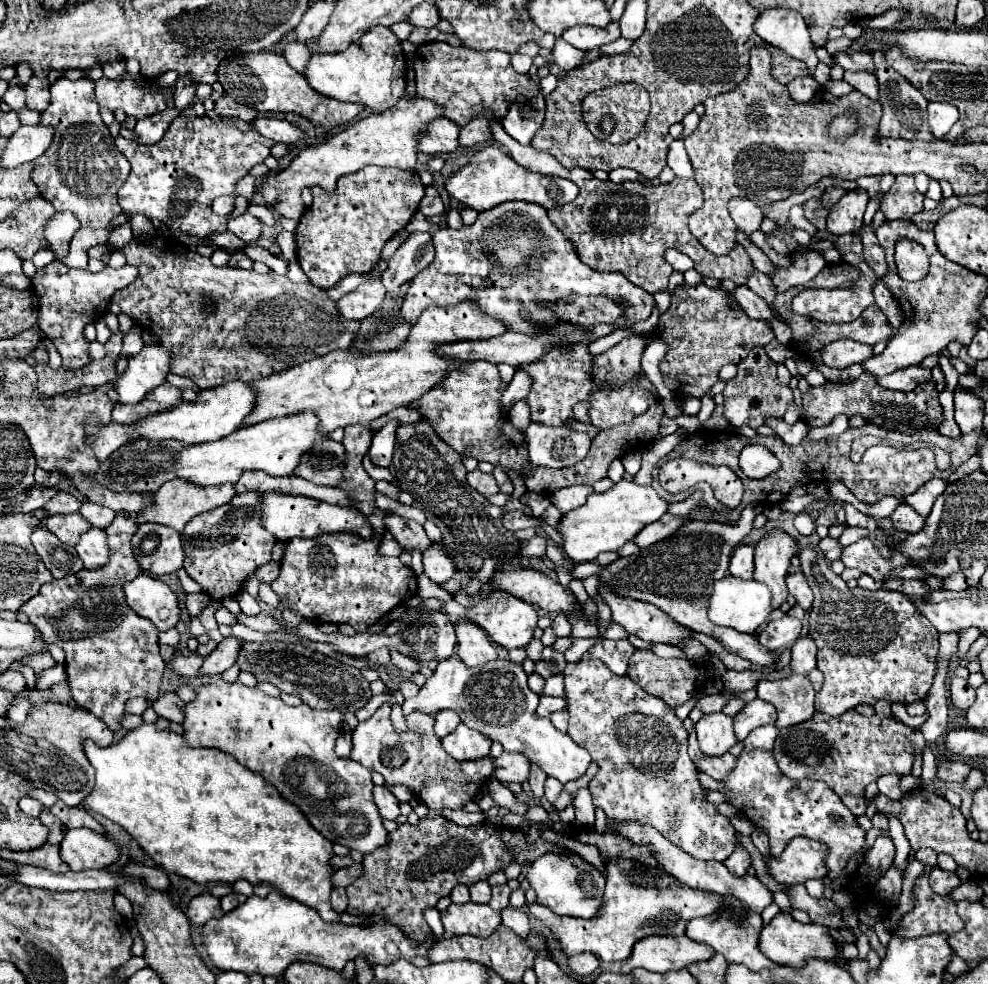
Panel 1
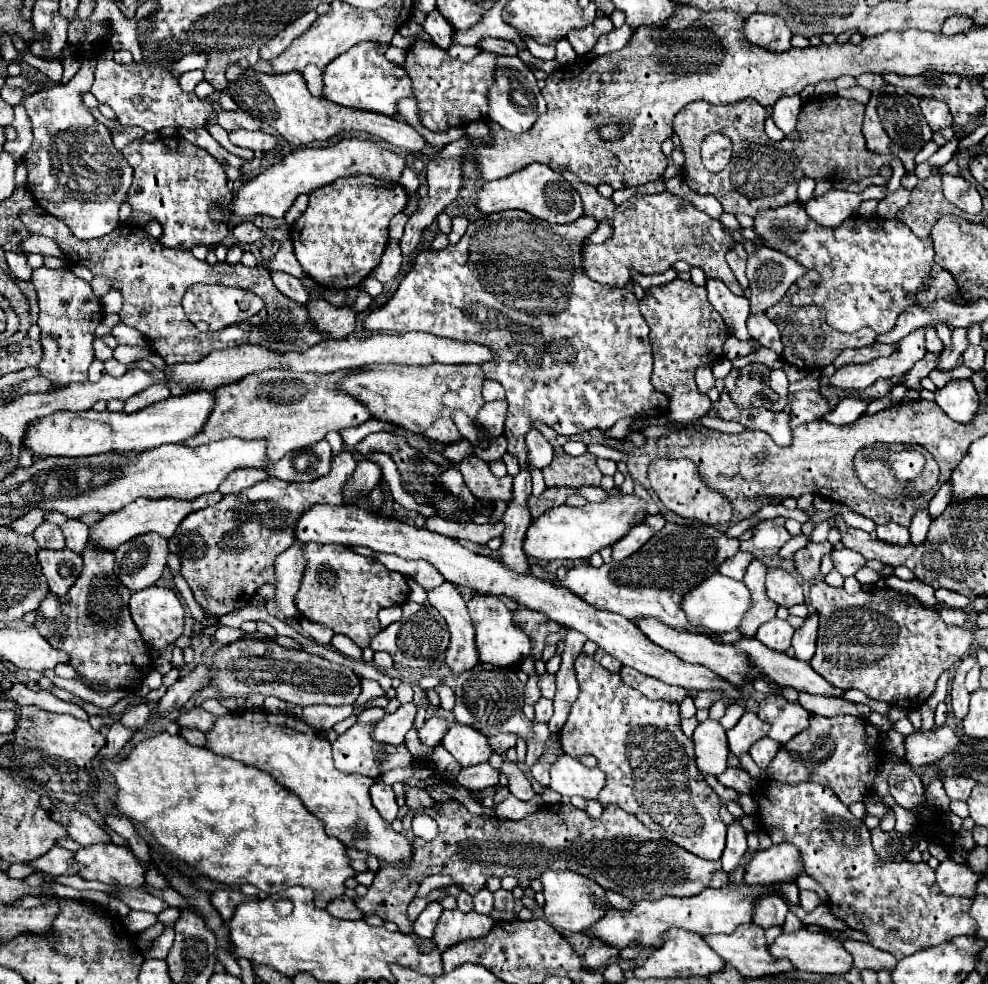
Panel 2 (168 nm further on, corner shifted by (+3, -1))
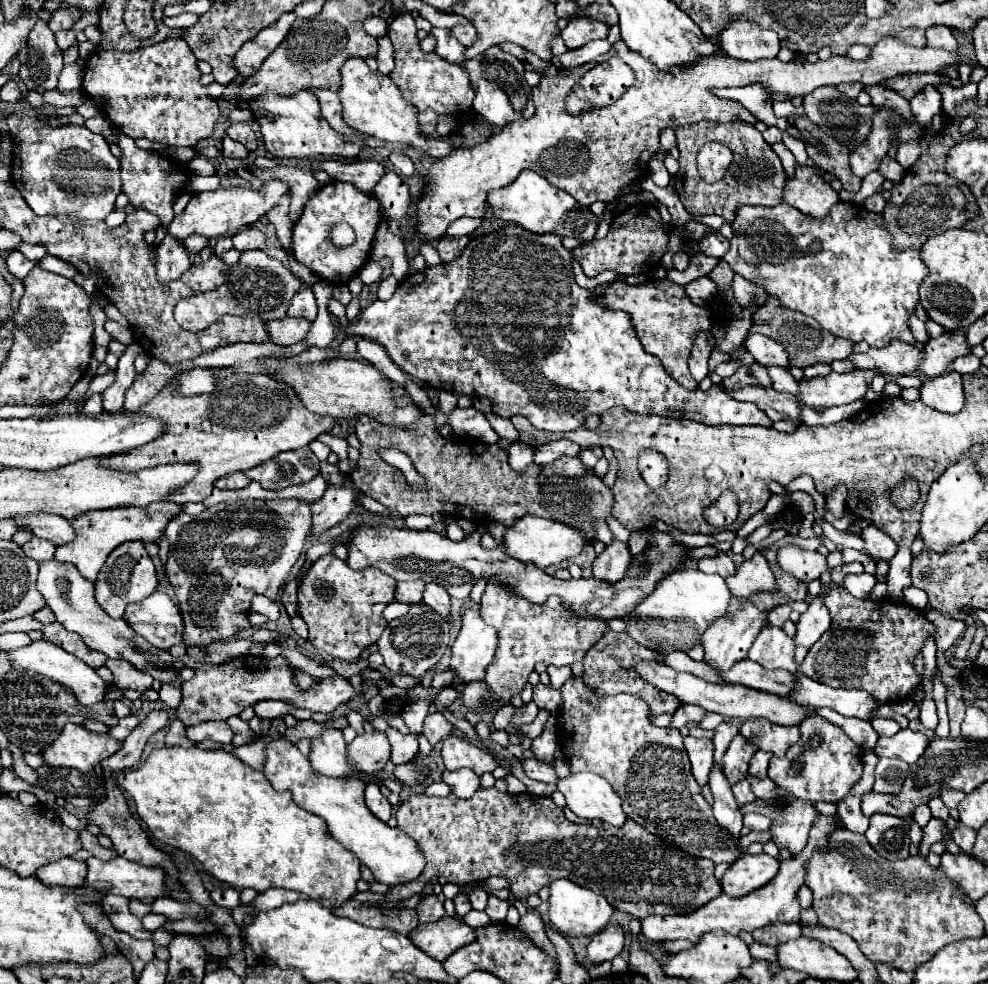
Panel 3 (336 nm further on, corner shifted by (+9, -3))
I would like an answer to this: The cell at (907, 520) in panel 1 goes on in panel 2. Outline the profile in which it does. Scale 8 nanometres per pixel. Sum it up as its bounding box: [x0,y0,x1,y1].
[876,522,910,546]

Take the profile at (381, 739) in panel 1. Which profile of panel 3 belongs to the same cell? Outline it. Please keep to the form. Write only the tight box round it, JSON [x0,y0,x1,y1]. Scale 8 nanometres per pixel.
[308,728,358,778]

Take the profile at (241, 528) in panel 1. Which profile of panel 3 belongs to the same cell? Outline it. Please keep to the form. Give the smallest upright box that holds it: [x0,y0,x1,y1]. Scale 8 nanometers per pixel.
[166,498,312,646]

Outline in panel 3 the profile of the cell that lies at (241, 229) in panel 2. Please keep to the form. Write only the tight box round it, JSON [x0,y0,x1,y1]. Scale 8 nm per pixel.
[232,228,266,252]

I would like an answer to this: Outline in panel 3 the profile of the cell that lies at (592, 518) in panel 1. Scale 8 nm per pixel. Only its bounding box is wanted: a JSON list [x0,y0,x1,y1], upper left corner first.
[504,516,588,568]

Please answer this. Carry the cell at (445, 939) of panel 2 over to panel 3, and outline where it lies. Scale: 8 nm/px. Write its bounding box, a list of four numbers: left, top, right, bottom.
[408,916,476,962]

